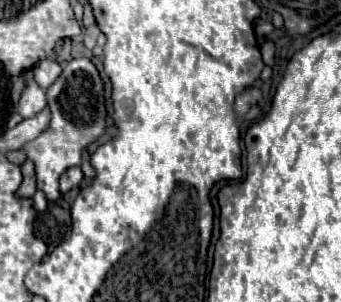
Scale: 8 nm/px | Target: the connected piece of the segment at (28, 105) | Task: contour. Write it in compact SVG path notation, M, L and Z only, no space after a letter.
M28 70L28 72L22 72L20 74L26 82L26 88L20 96L20 102L18 102L18 112L22 118L32 118L34 114L38 114L40 110L46 108L46 92L36 84L34 80L34 72Z

